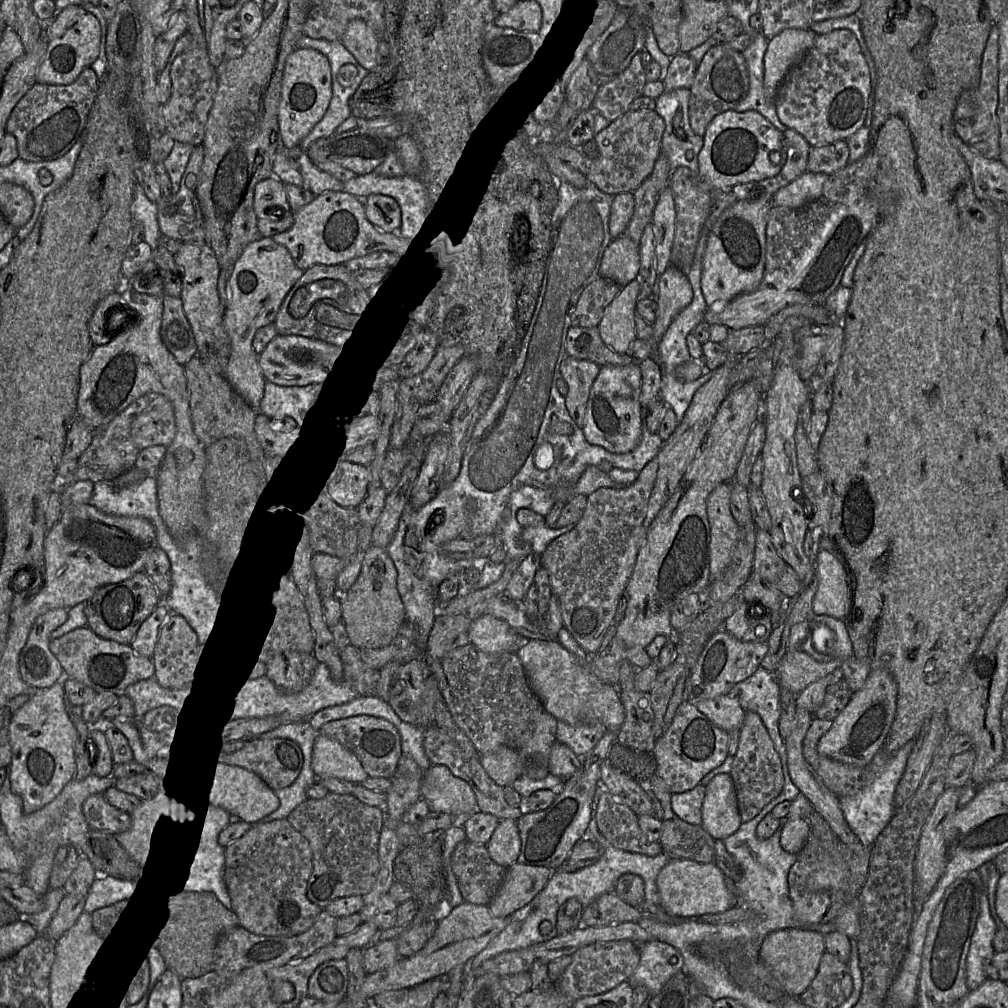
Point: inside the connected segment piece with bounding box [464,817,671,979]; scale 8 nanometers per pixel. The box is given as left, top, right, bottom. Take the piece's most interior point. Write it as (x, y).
(586, 884)

